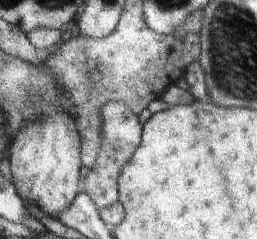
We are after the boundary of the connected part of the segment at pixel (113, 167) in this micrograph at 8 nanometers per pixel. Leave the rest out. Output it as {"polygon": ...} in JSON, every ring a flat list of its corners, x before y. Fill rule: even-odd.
{"polygon":[[108,101,101,109,101,147,87,177,83,178,85,193,93,199,99,212,103,207,109,207,119,199,117,181,121,169,131,161,134,151,142,140,142,125,126,105,119,101]]}

